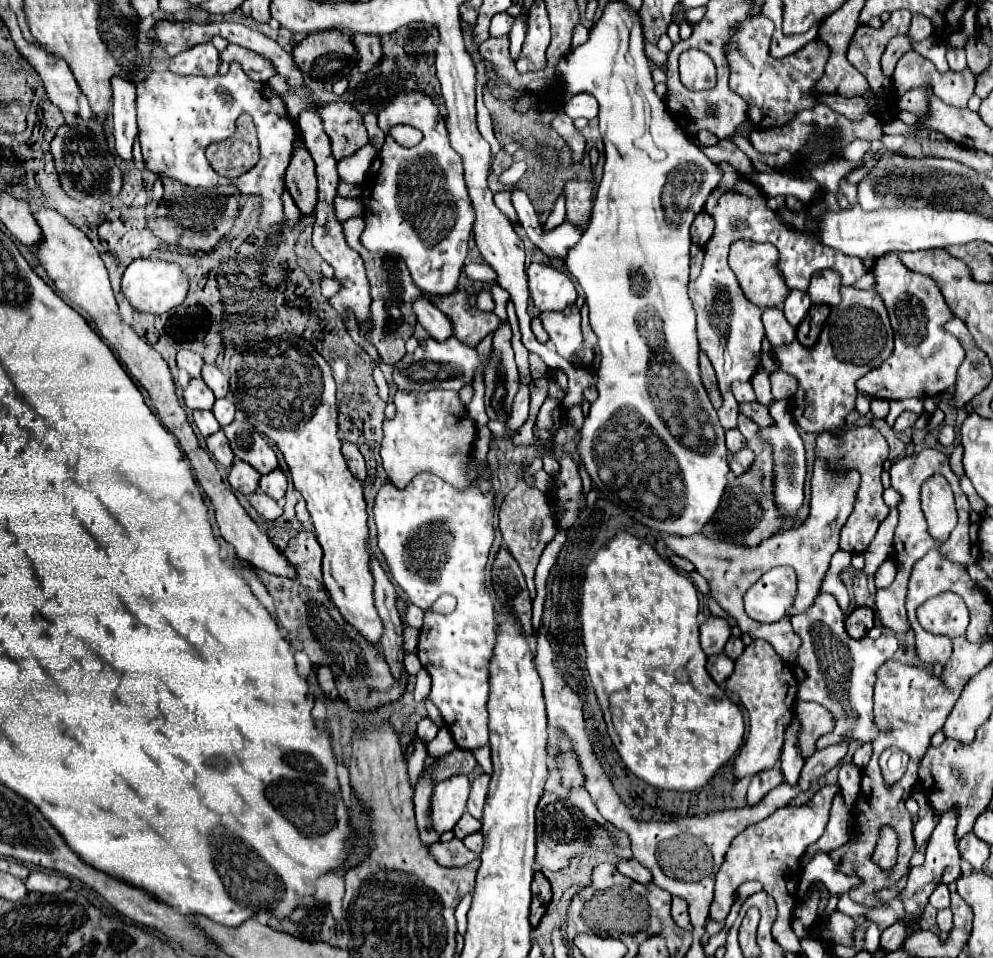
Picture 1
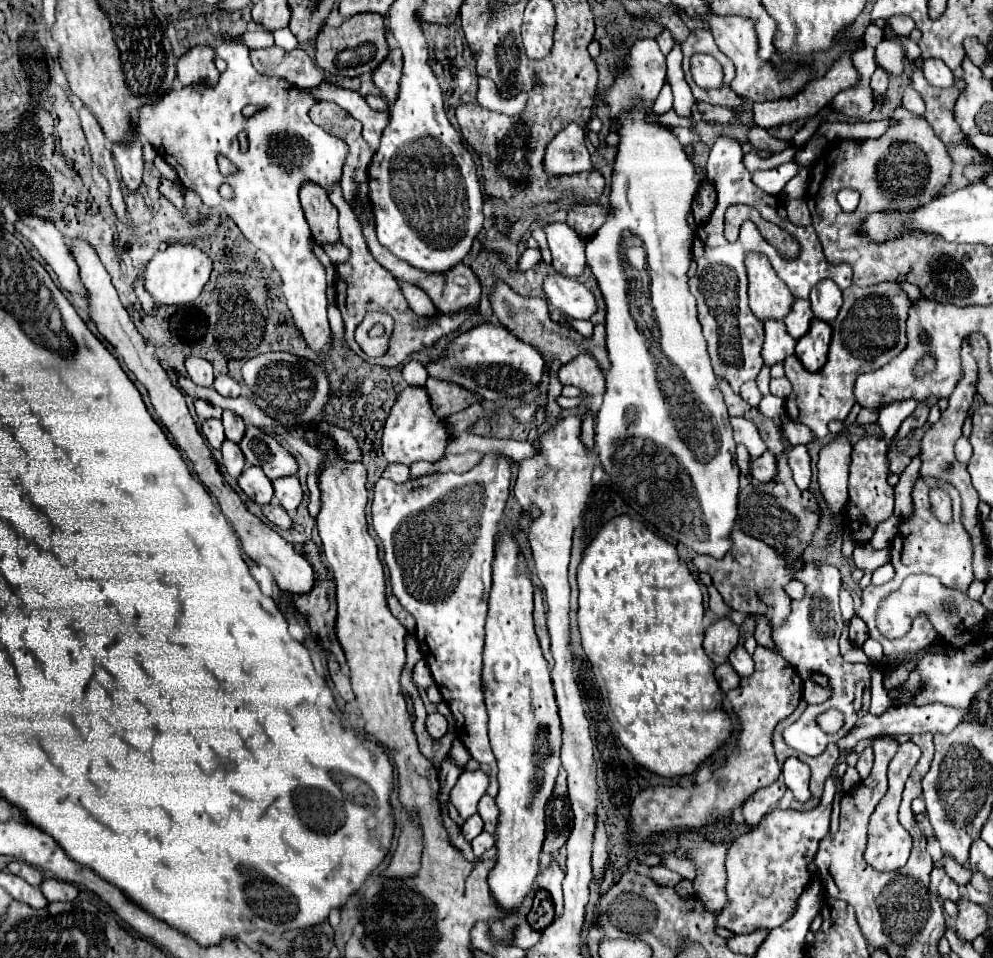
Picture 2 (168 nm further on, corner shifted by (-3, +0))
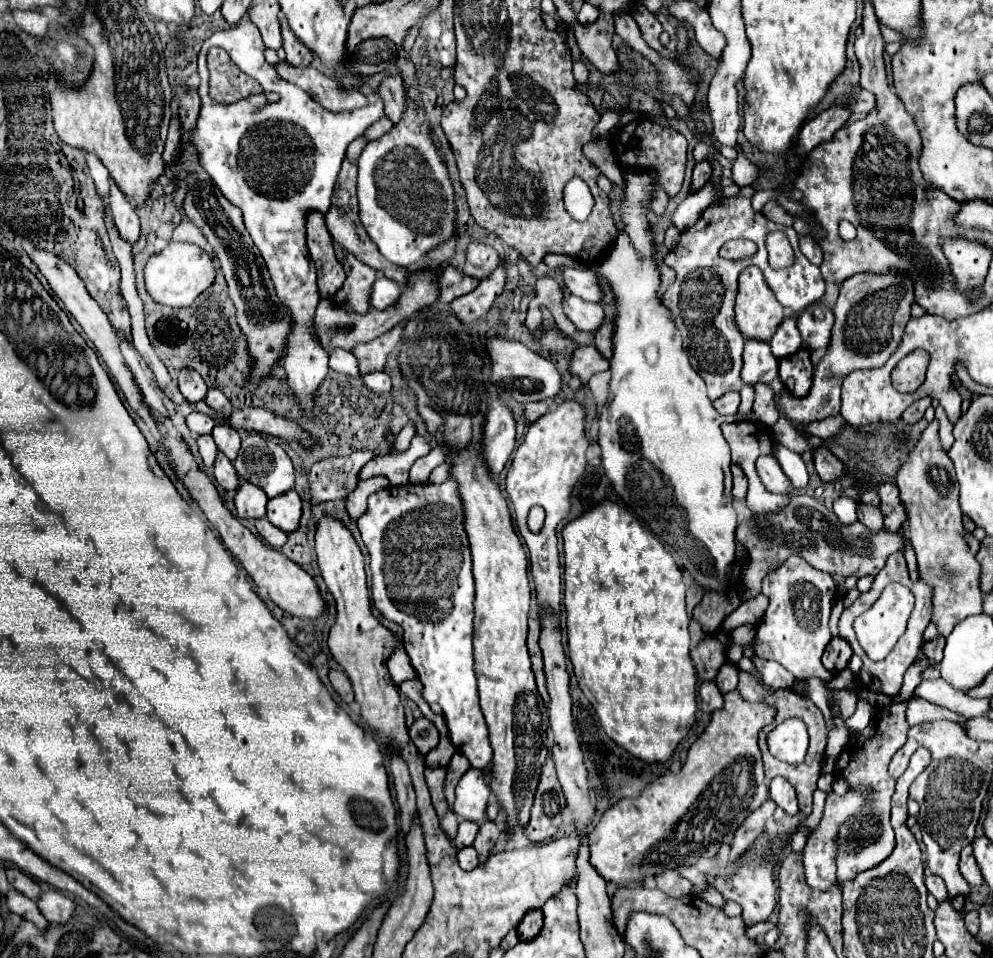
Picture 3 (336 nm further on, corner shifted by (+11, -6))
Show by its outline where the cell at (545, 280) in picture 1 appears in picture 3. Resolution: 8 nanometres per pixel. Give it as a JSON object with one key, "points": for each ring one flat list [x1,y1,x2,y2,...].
{"points":[[566,295,562,301,566,317,576,325,580,331,596,331,604,321,602,305,592,305,580,297]]}

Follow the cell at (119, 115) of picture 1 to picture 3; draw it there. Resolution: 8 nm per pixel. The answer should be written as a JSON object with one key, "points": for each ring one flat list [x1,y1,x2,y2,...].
{"points":[[112,181,112,187,110,187,108,207,110,207,110,213,114,217,120,239,124,239,130,245,136,245,136,241,140,237,140,221,138,221,136,209,132,209,132,205,128,205,128,199,124,197,124,193,118,191,114,181]]}

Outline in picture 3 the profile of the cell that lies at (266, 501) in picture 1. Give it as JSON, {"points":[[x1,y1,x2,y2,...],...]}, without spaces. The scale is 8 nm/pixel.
{"points":[[258,519,258,521,256,521,256,529,258,529,260,537,262,537,268,545,272,545,272,547,276,547,276,549,280,549,280,547,288,541,288,535,286,535,284,531,276,529,268,519]]}

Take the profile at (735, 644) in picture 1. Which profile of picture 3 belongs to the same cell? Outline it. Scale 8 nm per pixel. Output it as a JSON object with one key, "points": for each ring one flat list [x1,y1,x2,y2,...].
{"points":[[724,663,724,667,720,667,720,673,718,673,718,677,716,677,716,685,718,685,720,693,734,691,734,689,736,689,736,679,738,679,736,667]]}

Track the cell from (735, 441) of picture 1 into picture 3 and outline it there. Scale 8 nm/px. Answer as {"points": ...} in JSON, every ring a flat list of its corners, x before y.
{"points":[[732,465,732,475,734,475,732,495,734,495,734,499,744,499,746,497,746,477,744,477,744,471,738,465]]}

